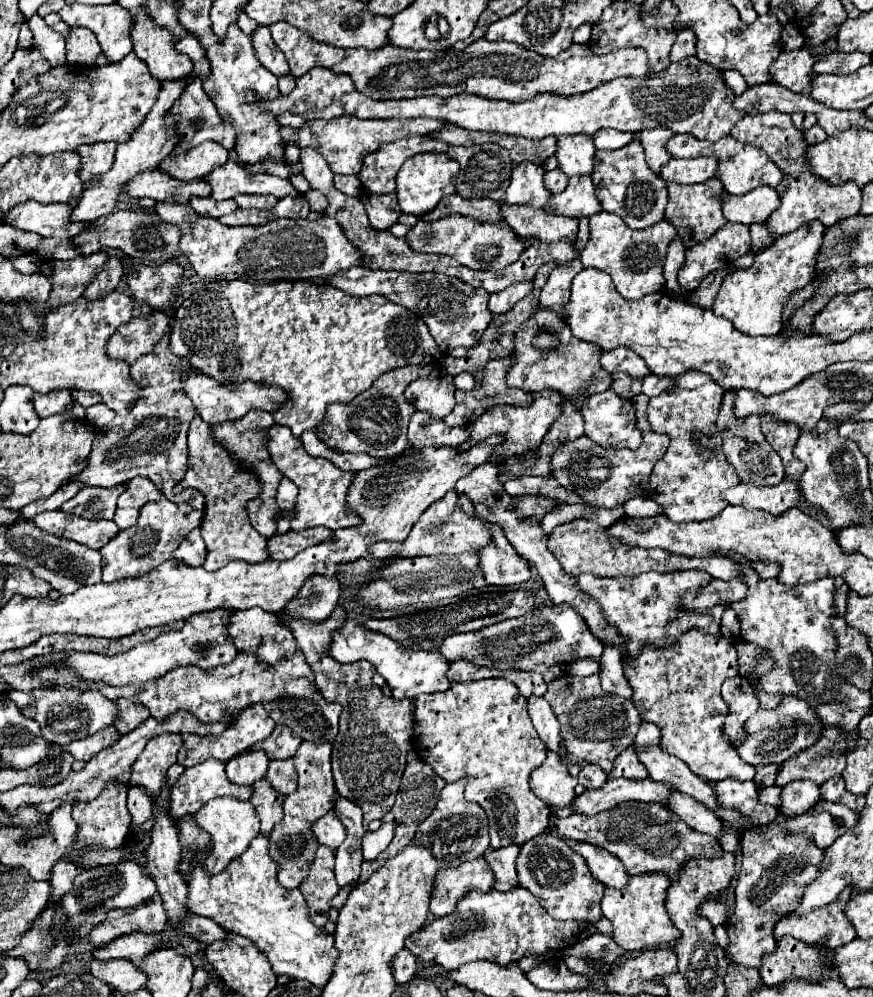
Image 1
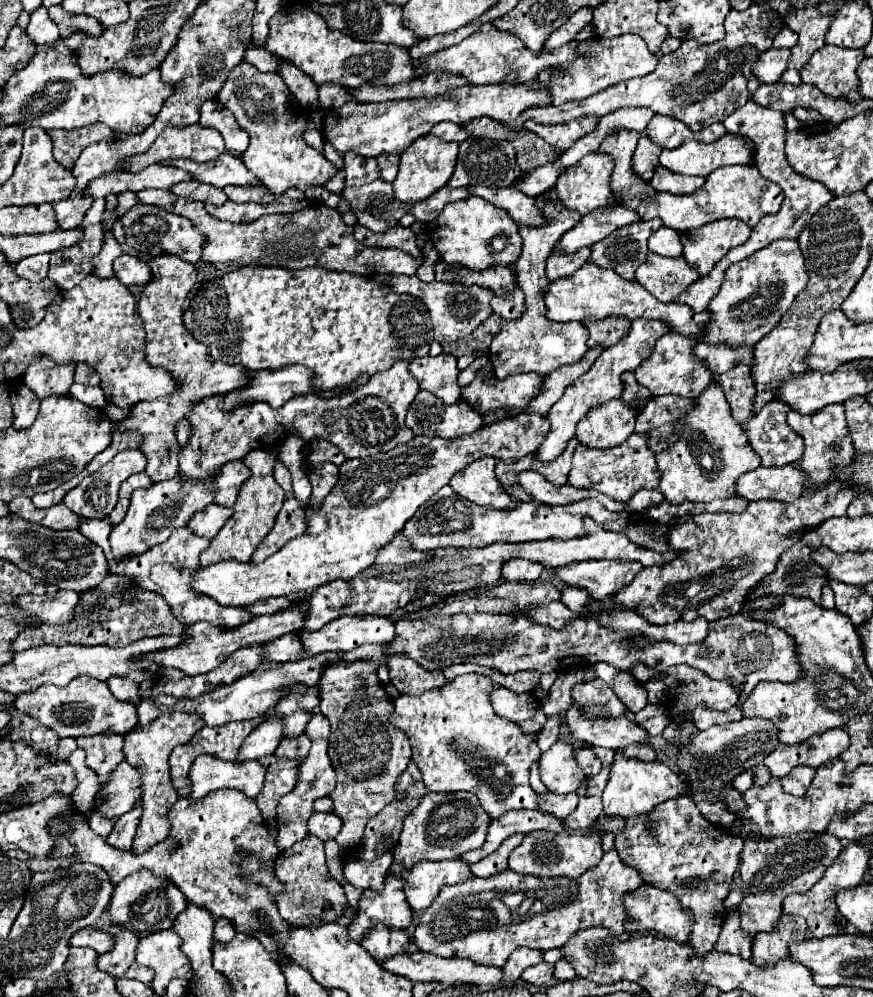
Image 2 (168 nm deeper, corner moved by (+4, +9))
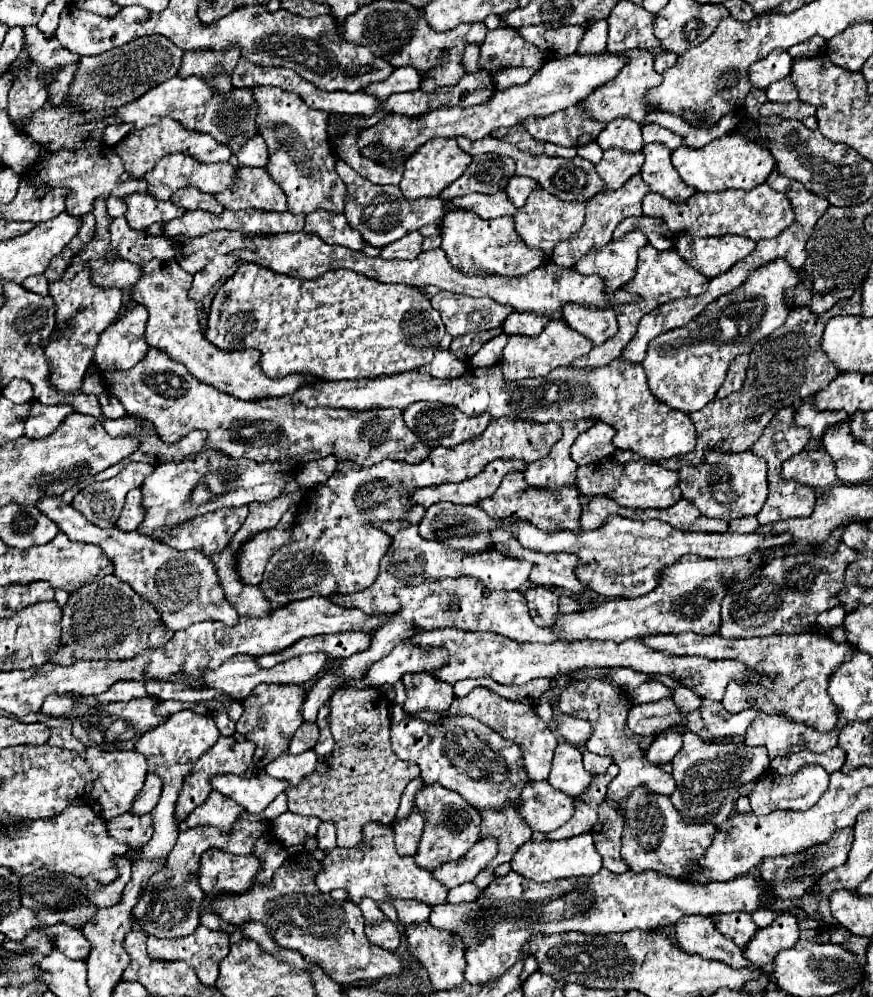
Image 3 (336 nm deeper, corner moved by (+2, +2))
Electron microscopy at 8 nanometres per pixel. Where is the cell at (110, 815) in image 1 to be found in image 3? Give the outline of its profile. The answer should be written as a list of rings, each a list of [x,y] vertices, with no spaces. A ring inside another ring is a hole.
[[[148,774],[148,776],[146,776],[146,782],[144,782],[144,788],[138,792],[138,796],[136,796],[136,800],[134,800],[130,812],[132,812],[132,814],[138,814],[138,816],[140,816],[140,814],[148,814],[148,812],[156,806],[156,802],[158,802],[160,788],[162,788],[160,778]]]

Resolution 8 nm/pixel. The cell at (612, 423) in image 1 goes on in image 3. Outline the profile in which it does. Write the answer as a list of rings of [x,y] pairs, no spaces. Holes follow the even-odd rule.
[[[604,422],[594,424],[590,430],[582,432],[572,444],[572,460],[576,464],[592,464],[606,456],[612,456],[616,452],[616,446],[612,444],[614,436],[616,430],[612,426]]]

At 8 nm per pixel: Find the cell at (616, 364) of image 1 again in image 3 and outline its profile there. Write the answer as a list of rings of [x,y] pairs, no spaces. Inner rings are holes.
[[[568,306],[564,308],[564,320],[570,324],[570,328],[592,340],[594,346],[604,344],[618,330],[618,320],[614,312],[592,312],[588,308]]]

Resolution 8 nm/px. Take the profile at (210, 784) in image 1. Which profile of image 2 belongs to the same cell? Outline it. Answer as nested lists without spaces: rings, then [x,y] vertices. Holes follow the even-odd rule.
[[[200,755],[192,769],[192,793],[188,797],[200,799],[216,789],[236,789],[246,797],[256,797],[264,785],[266,769],[258,761],[222,761],[210,755]]]

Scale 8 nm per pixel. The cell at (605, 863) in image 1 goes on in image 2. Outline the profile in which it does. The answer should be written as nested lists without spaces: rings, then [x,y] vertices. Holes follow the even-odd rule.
[[[616,849],[604,853],[602,863],[588,869],[582,877],[578,877],[578,881],[552,881],[542,877],[526,877],[520,873],[512,873],[512,869],[506,869],[486,879],[472,877],[470,881],[462,881],[458,885],[440,889],[438,897],[434,899],[434,905],[430,905],[422,913],[420,923],[414,929],[414,943],[420,951],[434,953],[438,957],[460,957],[460,959],[478,961],[480,965],[504,967],[510,953],[518,947],[530,947],[538,951],[556,949],[562,947],[578,929],[586,929],[586,927],[604,925],[616,931],[620,939],[626,939],[630,937],[630,933],[624,929],[624,921],[628,921],[628,913],[624,909],[624,897],[626,893],[636,891],[640,885],[644,885],[640,873],[626,867],[620,861]]]

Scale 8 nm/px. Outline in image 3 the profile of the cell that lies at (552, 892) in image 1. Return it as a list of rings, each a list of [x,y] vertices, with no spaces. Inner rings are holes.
[[[590,832],[564,838],[564,840],[546,840],[546,842],[534,842],[528,840],[512,858],[510,862],[512,870],[522,874],[528,880],[534,882],[550,882],[558,878],[568,878],[568,876],[594,876],[602,868],[600,854],[596,852],[594,840]]]

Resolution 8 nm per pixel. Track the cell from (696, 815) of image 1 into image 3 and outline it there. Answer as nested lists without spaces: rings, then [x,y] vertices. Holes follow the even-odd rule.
[[[604,678],[578,680],[574,686],[566,686],[562,690],[562,694],[558,696],[558,706],[560,706],[560,710],[564,714],[570,714],[574,718],[584,718],[584,720],[588,720],[592,724],[594,734],[592,734],[592,738],[586,744],[586,748],[590,752],[604,754],[604,756],[610,756],[610,758],[616,760],[616,766],[620,768],[620,772],[618,772],[618,776],[608,786],[606,802],[618,814],[624,816],[626,800],[634,792],[634,788],[640,788],[642,786],[642,788],[646,788],[652,794],[664,794],[664,796],[670,796],[674,792],[674,778],[668,772],[664,772],[660,766],[648,764],[642,758],[640,746],[624,734],[626,716],[628,716],[628,710],[632,706],[632,702],[628,700],[628,696],[620,688],[616,688],[614,684],[610,684]]]

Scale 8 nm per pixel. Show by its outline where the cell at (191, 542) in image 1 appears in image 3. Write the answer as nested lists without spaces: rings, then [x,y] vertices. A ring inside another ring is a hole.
[[[44,496],[44,500],[40,500],[36,508],[44,512],[50,520],[54,520],[70,540],[100,546],[102,552],[114,564],[114,576],[128,582],[144,600],[154,604],[154,608],[160,612],[164,624],[170,630],[174,632],[184,630],[190,624],[204,622],[204,620],[220,620],[226,626],[236,626],[238,614],[224,598],[224,592],[220,592],[212,562],[202,552],[196,552],[196,550],[178,552],[138,532],[122,532],[116,526],[106,530],[96,528],[70,504],[64,504],[60,498],[54,498],[54,496]],[[158,544],[160,544],[160,550],[158,550]]]

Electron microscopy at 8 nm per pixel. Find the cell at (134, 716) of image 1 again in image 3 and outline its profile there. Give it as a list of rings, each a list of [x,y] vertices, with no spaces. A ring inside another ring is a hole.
[[[120,680],[116,684],[112,684],[106,692],[102,692],[100,696],[96,696],[100,702],[128,702],[134,698],[144,698],[146,696],[146,688],[144,682],[136,682],[136,680]]]

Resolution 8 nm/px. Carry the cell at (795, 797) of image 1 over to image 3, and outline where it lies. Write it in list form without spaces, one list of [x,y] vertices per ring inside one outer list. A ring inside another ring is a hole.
[[[820,766],[802,768],[800,772],[796,772],[796,776],[776,776],[774,772],[770,772],[754,784],[754,788],[750,792],[750,806],[756,814],[766,814],[766,812],[784,810],[784,808],[808,810],[810,806],[814,806],[820,800],[820,796],[828,788],[828,778],[830,778],[830,774],[824,772],[824,768],[820,768]]]

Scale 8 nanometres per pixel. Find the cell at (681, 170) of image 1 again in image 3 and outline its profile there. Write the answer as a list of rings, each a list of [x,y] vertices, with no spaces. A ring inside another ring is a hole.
[[[732,132],[728,136],[712,140],[710,144],[702,148],[680,146],[678,150],[672,152],[672,164],[688,186],[700,192],[718,192],[726,188],[752,190],[756,184],[766,182],[768,172],[772,172],[774,168],[774,158],[770,152],[760,148],[756,142]]]

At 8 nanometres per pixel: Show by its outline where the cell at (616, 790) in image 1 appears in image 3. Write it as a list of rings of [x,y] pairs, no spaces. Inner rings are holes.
[[[548,782],[526,784],[520,798],[524,800],[520,816],[528,822],[532,830],[552,832],[566,824],[574,814],[574,804],[570,802],[570,796],[556,792]]]

